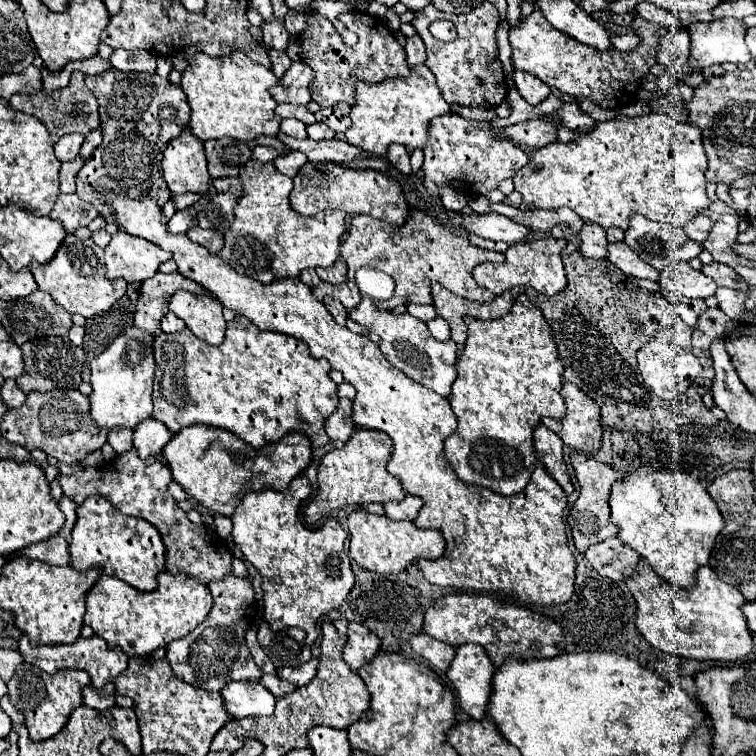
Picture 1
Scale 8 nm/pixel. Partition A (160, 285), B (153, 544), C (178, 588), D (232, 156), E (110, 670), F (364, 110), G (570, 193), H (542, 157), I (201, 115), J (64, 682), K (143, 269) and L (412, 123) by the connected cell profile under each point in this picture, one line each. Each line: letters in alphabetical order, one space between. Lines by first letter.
A
B
C
D
E
F L
G H
I
J
K

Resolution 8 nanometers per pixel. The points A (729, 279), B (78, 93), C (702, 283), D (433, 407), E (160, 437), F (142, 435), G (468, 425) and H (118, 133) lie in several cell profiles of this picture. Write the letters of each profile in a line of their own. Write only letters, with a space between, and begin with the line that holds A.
A
B
C
D
E F
G
H

